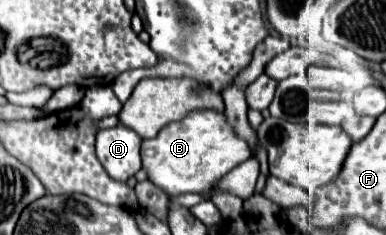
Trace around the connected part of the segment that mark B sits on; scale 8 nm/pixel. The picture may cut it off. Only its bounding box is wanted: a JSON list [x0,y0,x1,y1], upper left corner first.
[140,111,250,195]

